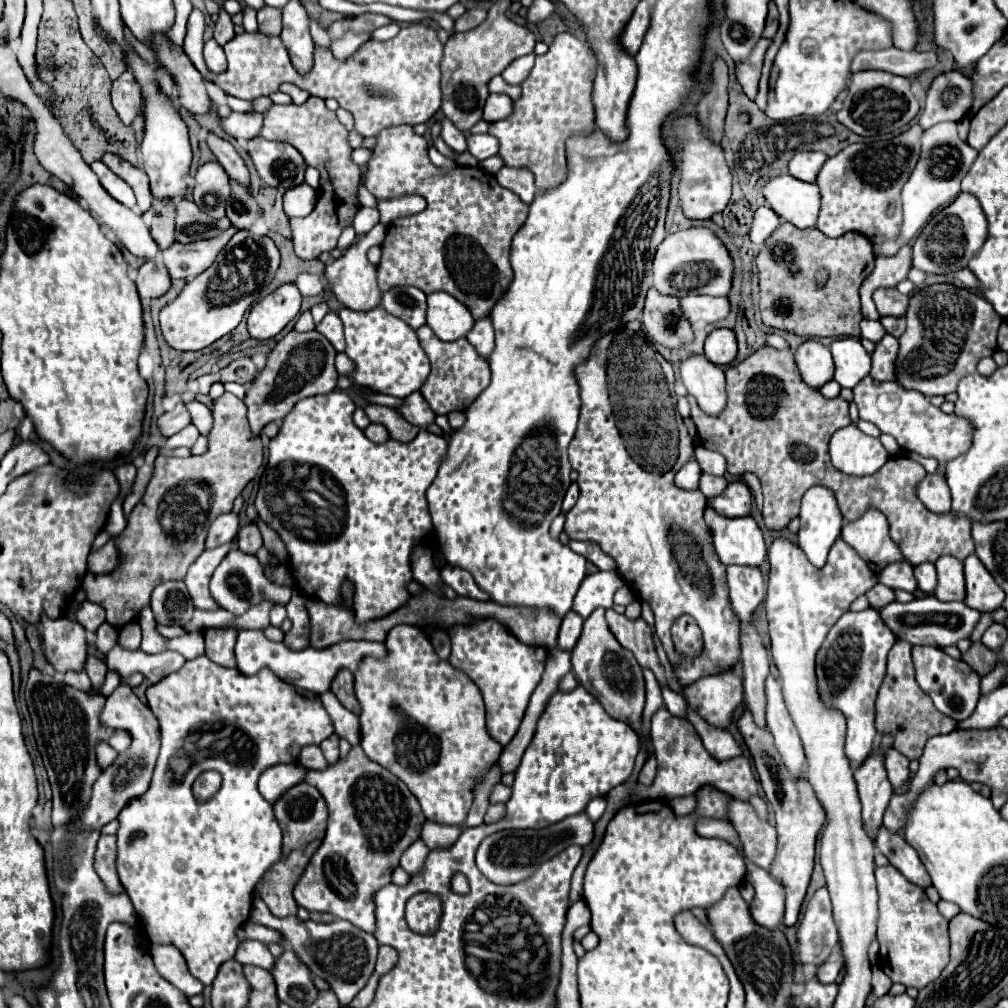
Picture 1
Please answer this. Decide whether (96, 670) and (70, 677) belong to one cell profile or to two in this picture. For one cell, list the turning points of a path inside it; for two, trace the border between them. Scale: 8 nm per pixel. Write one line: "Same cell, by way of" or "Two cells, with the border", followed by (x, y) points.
Two cells, with the border (84, 669), (87, 673), (87, 676), (89, 676), (89, 680), (91, 681), (93, 692)

